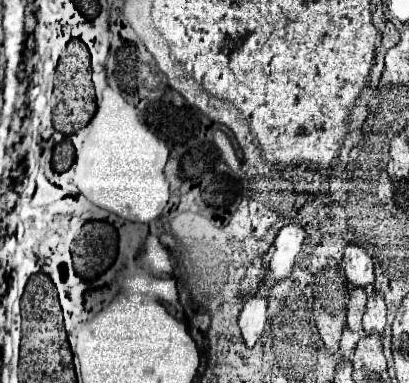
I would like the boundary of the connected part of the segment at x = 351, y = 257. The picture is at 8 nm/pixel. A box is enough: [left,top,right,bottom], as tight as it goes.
[343,244,373,286]

